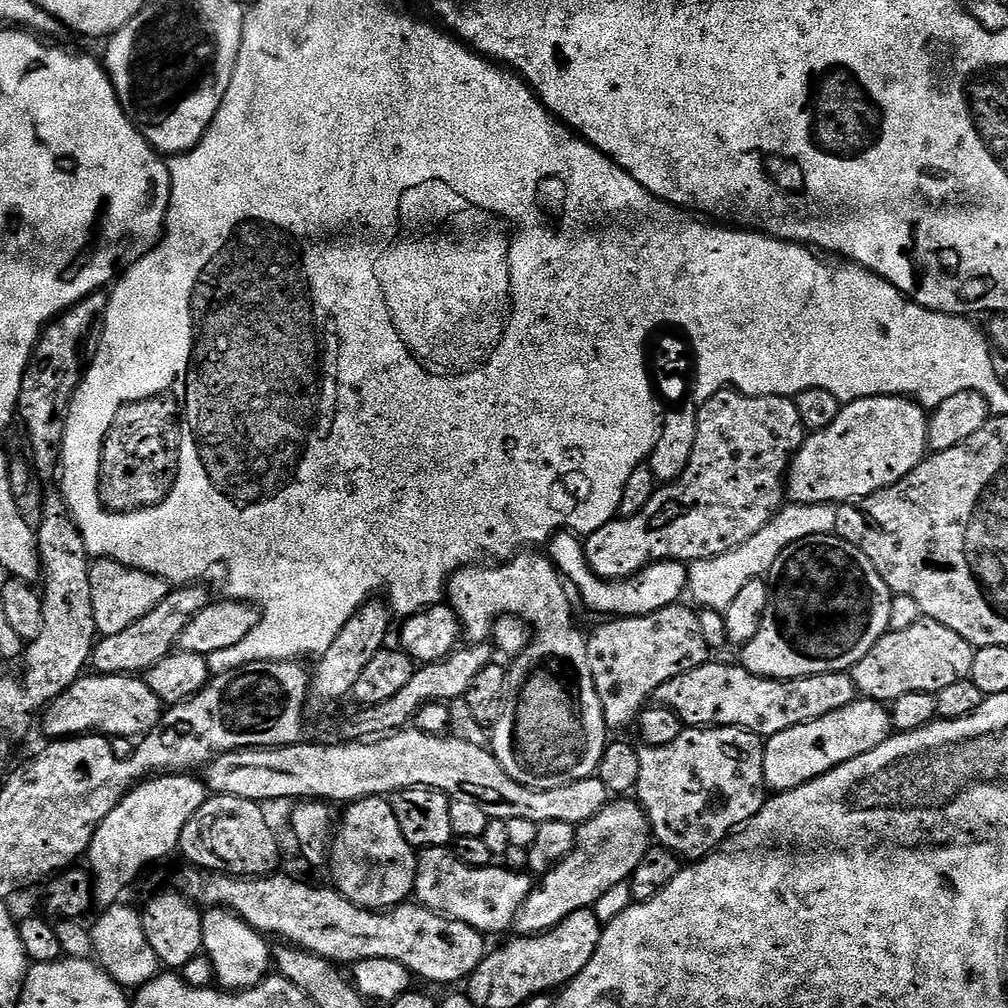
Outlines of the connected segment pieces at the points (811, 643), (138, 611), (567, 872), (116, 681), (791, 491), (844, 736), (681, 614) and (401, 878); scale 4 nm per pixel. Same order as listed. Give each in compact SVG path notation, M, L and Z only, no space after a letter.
M838 535L811 536L786 546L778 554L771 572L766 577L770 591L768 609L762 618L762 626L750 642L740 649L739 663L750 674L775 680L793 680L827 672L846 672L859 660L866 658L875 644L889 631L890 606L894 593L882 582L882 574L850 542Z
M100 558L92 564L90 570L90 602L94 602L94 622L100 636L118 634L126 626L134 626L138 618L150 614L162 598L170 591L168 581L161 576L119 564L107 558Z
M632 798L609 799L608 805L598 810L594 818L577 827L574 850L533 889L515 918L515 931L520 936L536 936L558 926L564 918L570 918L574 910L592 908L602 894L631 881L649 847L650 829L644 808Z
M85 674L43 709L42 720L44 716L44 732L48 738L67 738L81 734L140 738L160 723L161 715L160 699L154 690L150 690L147 679L136 674Z
M871 396L843 405L838 418L834 418L826 430L805 435L804 445L796 452L788 468L787 499L794 504L839 506L850 500L860 500L906 478L906 474L910 474L910 470L929 455L928 417L924 405L907 396Z
M857 698L850 706L826 714L814 722L782 730L767 737L764 745L764 780L773 793L789 792L850 758L858 758L886 742L893 735L891 711L881 701Z
M677 602L645 616L608 618L590 632L590 674L594 678L594 690L598 690L609 729L635 725L662 682L709 663L710 641L706 634L702 634L700 612L685 604Z
M385 797L353 800L343 812L344 817L341 820L339 817L338 827L330 840L330 864L332 860L336 891L372 912L397 908L415 893L417 849L402 838L398 818L394 818L394 810Z

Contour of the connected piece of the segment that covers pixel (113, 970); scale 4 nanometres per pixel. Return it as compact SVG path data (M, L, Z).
M127 904L112 905L91 925L93 955L101 968L122 988L134 990L159 975L162 965L146 939L143 915Z

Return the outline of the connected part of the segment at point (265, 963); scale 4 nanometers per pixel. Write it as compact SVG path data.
M209 907L203 913L203 918L202 952L212 963L215 983L224 990L253 988L261 984L264 977L274 968L273 945L269 943L264 933L254 930L254 926L250 926L237 912L232 912L228 908Z

